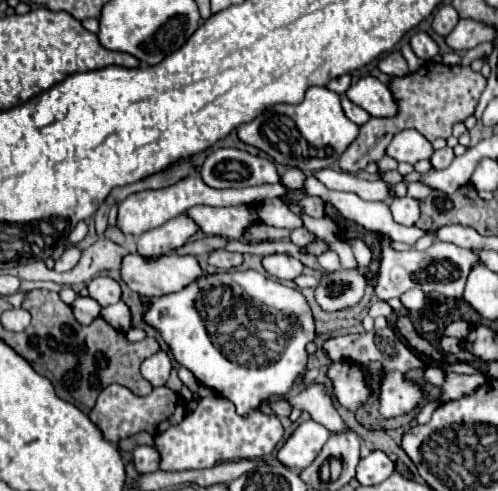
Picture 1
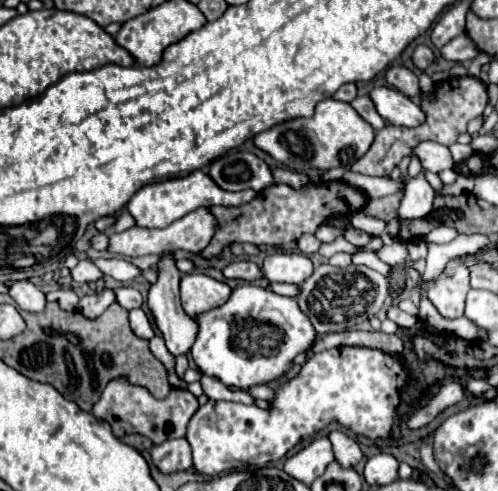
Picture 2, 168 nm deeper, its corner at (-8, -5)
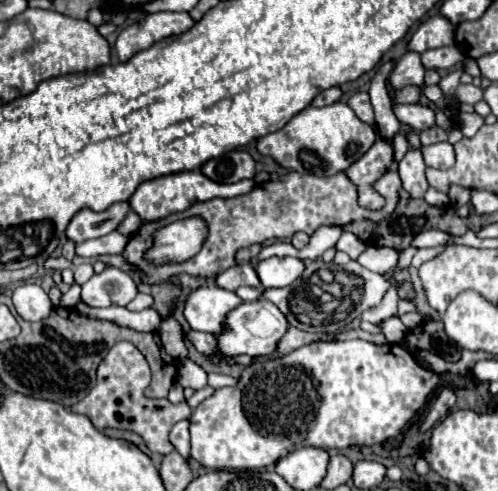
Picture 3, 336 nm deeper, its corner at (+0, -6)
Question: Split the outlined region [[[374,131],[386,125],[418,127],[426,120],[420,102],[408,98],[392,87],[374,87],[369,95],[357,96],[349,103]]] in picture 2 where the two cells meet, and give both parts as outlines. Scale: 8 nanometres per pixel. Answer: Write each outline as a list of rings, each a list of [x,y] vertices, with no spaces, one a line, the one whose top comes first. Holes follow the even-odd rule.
[[[374,87],[369,96],[378,114],[393,127],[418,127],[426,120],[418,100],[408,98],[392,87]]]
[[[369,95],[357,96],[349,104],[362,116],[362,119],[366,120],[374,128],[374,131],[378,131],[388,125],[384,118],[378,114],[374,101],[371,100]]]

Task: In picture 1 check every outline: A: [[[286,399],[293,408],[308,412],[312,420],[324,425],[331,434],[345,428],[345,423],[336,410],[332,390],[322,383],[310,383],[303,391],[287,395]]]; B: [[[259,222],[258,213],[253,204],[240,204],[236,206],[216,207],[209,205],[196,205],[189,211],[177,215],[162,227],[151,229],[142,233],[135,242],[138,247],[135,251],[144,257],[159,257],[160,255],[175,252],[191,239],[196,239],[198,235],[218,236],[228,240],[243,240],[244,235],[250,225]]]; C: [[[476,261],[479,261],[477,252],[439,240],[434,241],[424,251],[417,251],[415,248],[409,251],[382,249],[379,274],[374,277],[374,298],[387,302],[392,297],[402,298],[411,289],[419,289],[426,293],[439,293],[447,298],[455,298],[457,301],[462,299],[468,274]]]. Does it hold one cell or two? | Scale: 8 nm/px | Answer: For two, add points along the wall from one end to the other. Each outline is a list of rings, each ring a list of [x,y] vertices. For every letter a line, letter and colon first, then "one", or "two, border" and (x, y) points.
A: one
B: two, border (187, 212), (199, 227), (200, 234)
C: one

